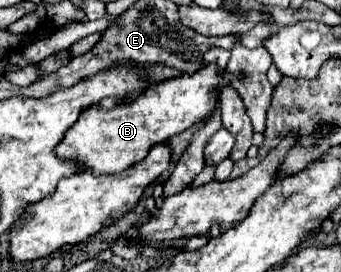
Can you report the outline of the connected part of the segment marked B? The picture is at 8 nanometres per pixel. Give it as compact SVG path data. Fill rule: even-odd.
M210 63L192 75L152 83L136 101L118 103L114 99L106 99L106 105L92 105L80 115L76 125L68 129L60 147L56 147L56 155L72 159L84 169L92 167L96 175L120 173L140 163L154 145L164 143L190 129L194 123L208 119L216 109L218 91L228 87L234 79L240 79L240 75L218 71L216 63Z

